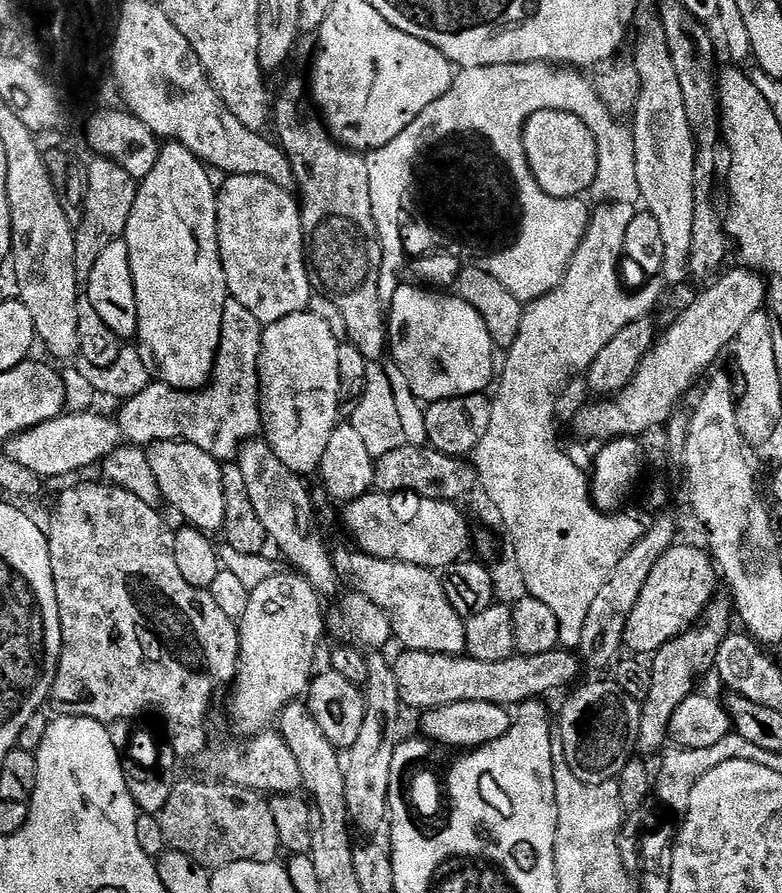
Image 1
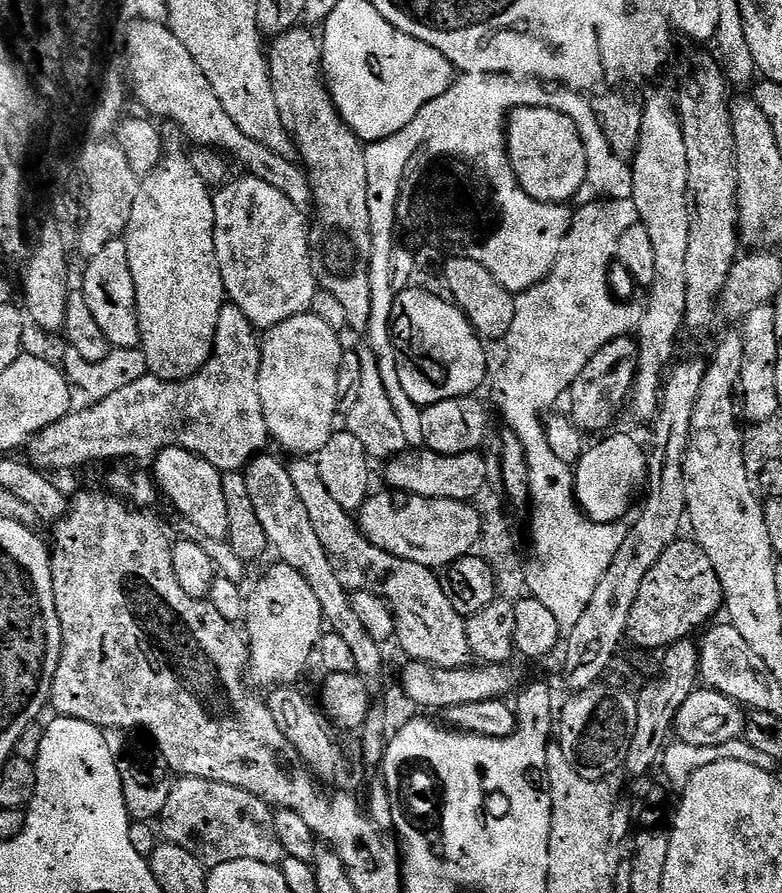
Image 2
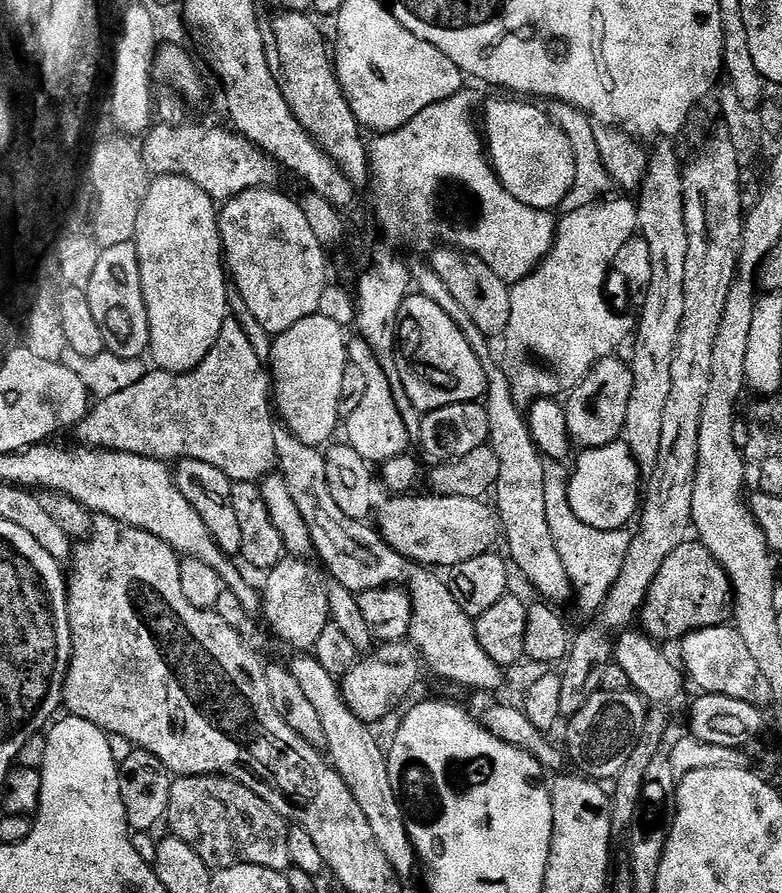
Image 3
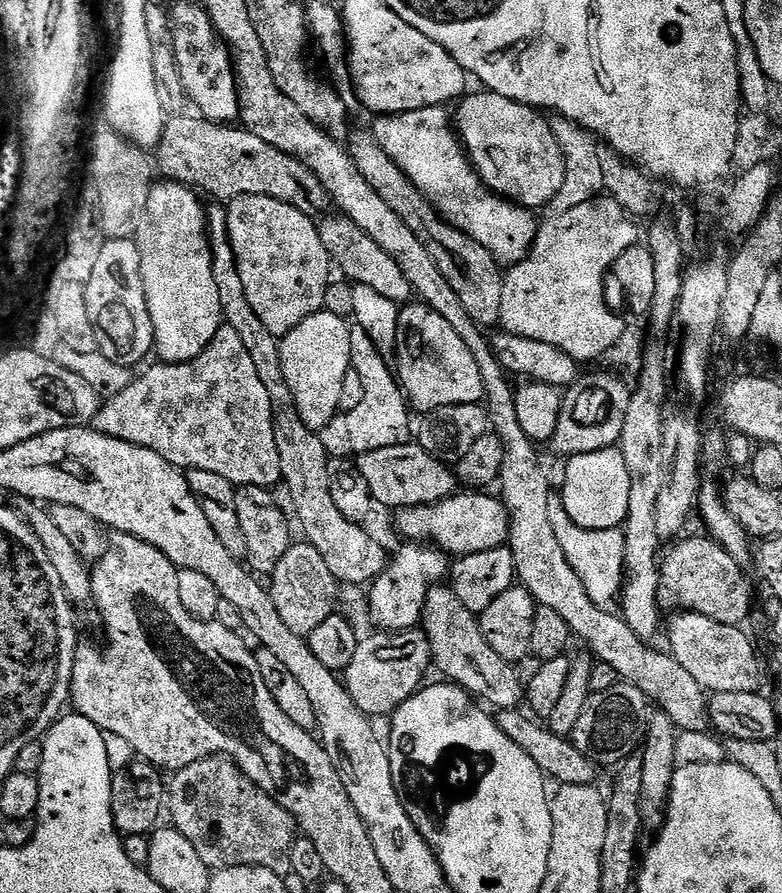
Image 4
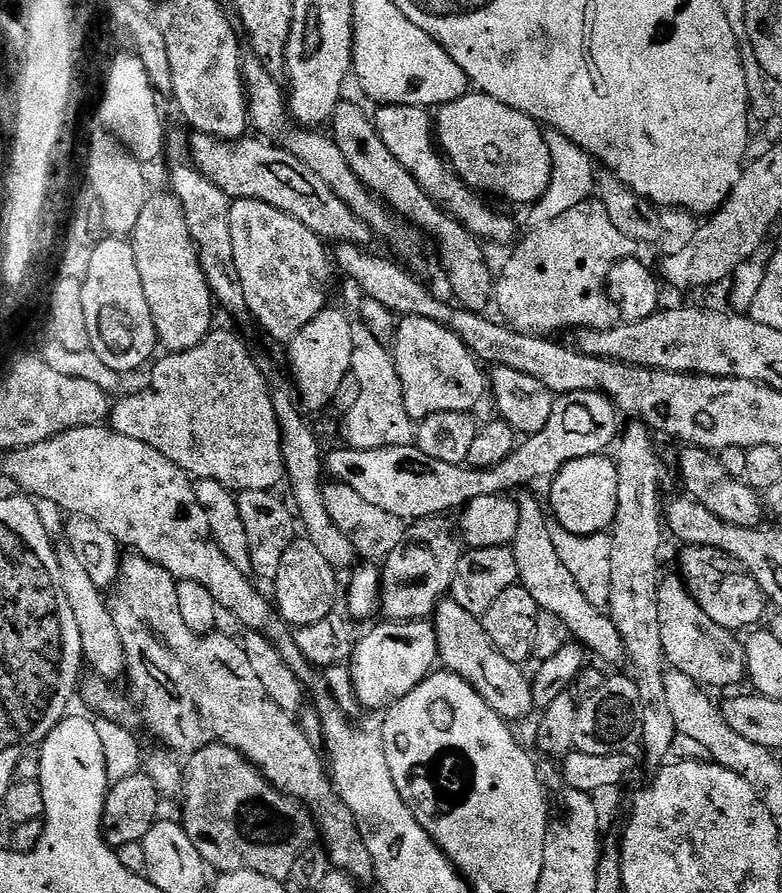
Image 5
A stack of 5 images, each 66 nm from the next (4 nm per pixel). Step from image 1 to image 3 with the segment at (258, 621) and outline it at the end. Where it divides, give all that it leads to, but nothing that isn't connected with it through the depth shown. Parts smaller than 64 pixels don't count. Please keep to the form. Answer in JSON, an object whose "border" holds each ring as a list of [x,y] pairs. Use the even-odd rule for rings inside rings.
{"border":[[[285,555],[267,573],[268,581],[264,588],[262,584],[262,620],[272,627],[272,632],[278,639],[285,640],[290,647],[296,648],[292,650],[315,649],[319,635],[330,622],[326,576],[312,562],[308,558]]]}

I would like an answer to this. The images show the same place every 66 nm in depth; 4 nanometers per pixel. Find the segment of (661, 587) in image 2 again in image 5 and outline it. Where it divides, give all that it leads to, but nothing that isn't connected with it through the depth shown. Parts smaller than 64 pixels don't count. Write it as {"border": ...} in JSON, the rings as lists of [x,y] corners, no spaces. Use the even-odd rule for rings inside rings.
{"border":[[[688,546],[680,556],[679,575],[682,577],[688,592],[696,599],[698,606],[718,622],[718,626],[729,628],[739,633],[747,624],[756,624],[764,616],[766,597],[762,586],[748,572],[742,562],[730,554],[710,546]]]}

